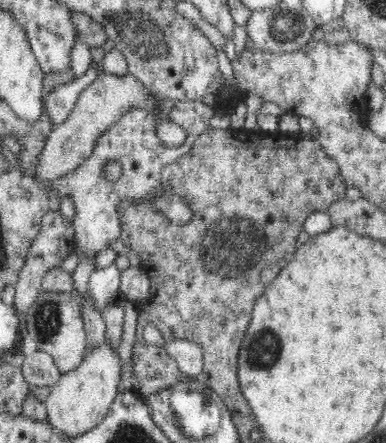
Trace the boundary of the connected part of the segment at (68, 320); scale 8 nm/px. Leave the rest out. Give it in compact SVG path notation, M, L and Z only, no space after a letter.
M42 290L30 308L27 320L28 336L36 343L38 351L54 357L61 374L78 368L88 348L88 337L86 337L86 326L81 318L81 307L73 293Z

